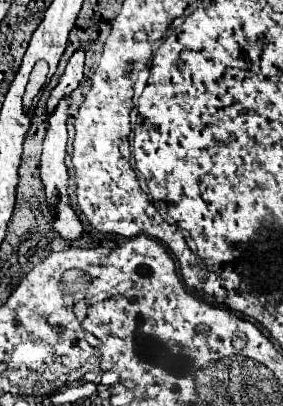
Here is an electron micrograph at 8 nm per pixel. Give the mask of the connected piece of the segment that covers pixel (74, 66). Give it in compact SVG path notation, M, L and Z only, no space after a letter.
M78 50L68 60L64 76L60 78L58 86L52 90L52 94L48 98L48 114L52 114L52 108L56 108L56 102L60 102L60 98L64 98L64 94L70 94L72 90L78 88L78 84L82 80L82 72L84 72L84 50Z

